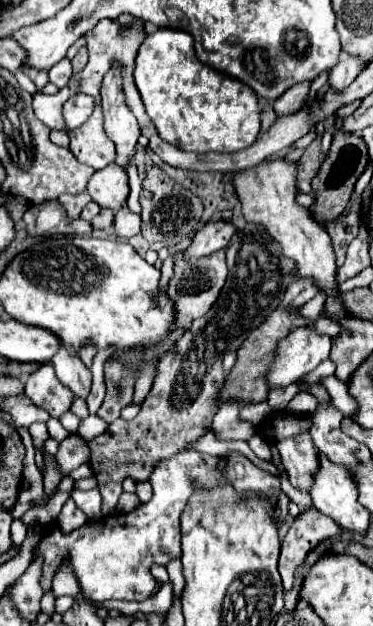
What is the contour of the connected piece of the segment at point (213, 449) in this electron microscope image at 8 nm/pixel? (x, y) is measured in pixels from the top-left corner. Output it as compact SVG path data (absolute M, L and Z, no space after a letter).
M209 430L196 442L190 444L188 450L196 450L200 453L206 453L217 457L224 456L229 451L237 451L244 454L244 456L251 460L257 467L279 477L279 472L276 467L271 462L258 458L251 451L247 442L239 440L220 440L212 430Z

